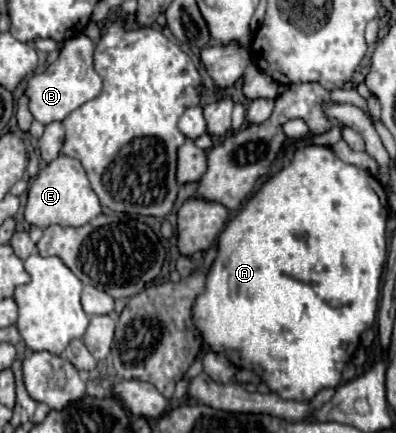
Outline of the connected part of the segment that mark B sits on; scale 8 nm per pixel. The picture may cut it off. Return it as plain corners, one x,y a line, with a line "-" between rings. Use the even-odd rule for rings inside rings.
76,35
68,39
58,55
58,59
42,73
34,75
28,81
26,93
30,97
30,111
36,121
40,123
52,123
52,121
62,121
68,113
84,105
86,101
94,99
102,91
102,79
92,67
92,53
94,53
94,41
88,39
86,35

